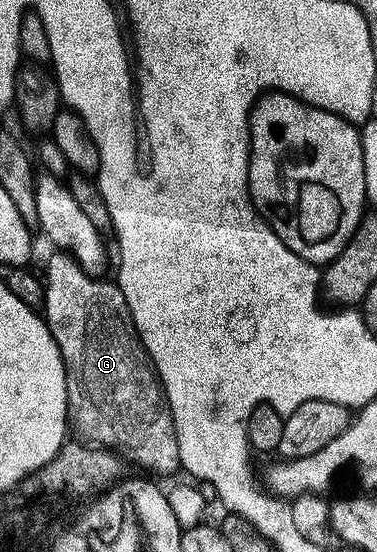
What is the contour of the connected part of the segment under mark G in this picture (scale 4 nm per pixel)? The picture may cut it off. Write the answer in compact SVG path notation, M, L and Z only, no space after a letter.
M60 252L52 256L54 258L43 273L43 317L49 325L55 344L59 344L67 372L67 400L72 433L80 441L110 450L126 463L134 462L149 472L161 476L178 473L181 458L169 401L165 398L165 389L161 386L161 377L153 367L151 356L137 334L120 286L113 280L101 282L98 286L81 286L81 278L84 279L86 273L77 261Z

